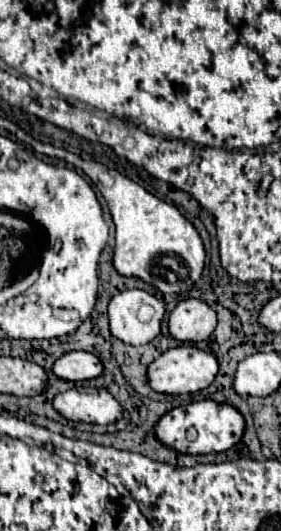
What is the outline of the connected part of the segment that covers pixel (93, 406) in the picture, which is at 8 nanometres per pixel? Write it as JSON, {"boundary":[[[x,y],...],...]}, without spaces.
{"boundary":[[[78,387],[58,393],[52,407],[70,421],[84,421],[96,425],[108,425],[122,417],[124,409],[114,401],[106,389],[98,387]]]}

